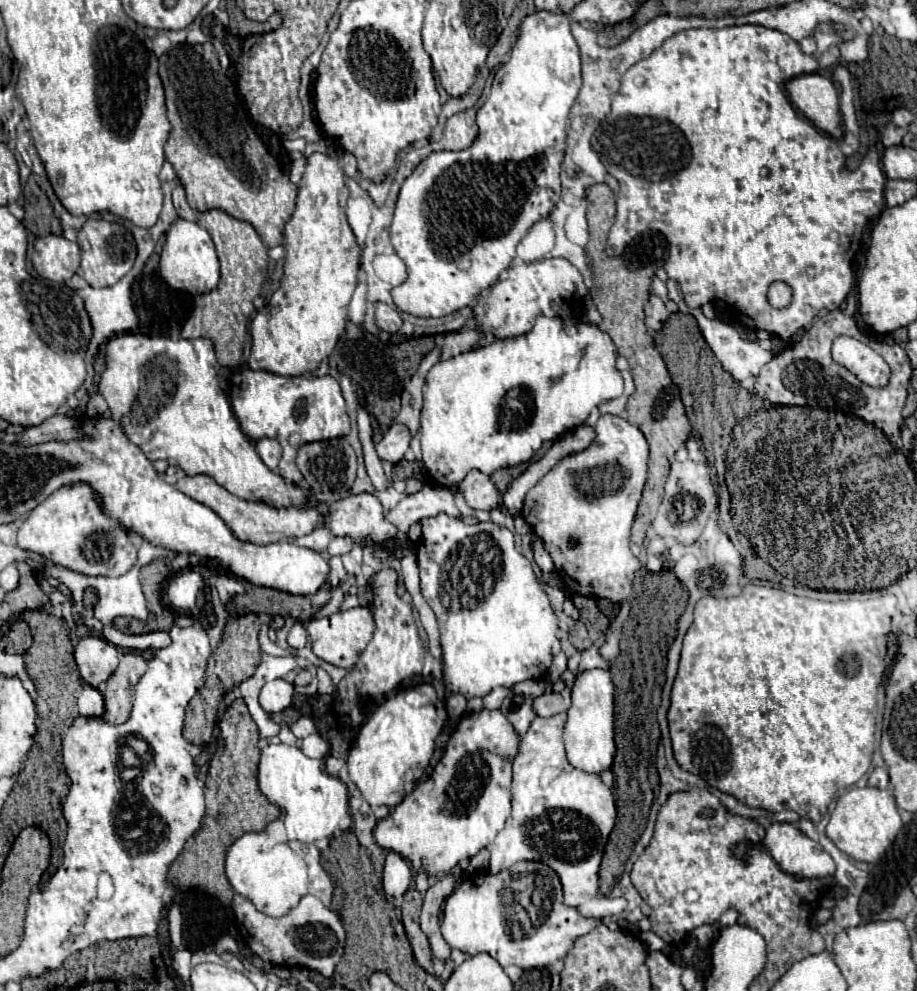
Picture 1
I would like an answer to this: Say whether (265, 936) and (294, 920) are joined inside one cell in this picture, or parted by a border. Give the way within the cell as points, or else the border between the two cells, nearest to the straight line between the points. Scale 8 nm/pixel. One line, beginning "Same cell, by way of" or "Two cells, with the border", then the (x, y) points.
Same cell, by way of (280, 928)

